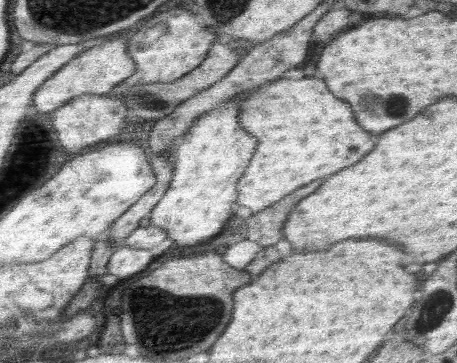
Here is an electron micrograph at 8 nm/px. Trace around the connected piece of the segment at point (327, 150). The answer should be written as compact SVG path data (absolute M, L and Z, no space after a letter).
M321 76L305 77L293 80L280 77L270 83L262 84L241 103L239 111L239 126L252 133L258 139L256 153L252 155L250 165L244 171L244 177L238 181L238 199L236 203L248 207L252 213L258 213L266 207L274 205L282 197L292 191L316 181L320 177L330 177L332 173L346 169L360 161L366 153L374 149L378 143L378 135L364 131L356 125L353 111L348 103L336 99Z

